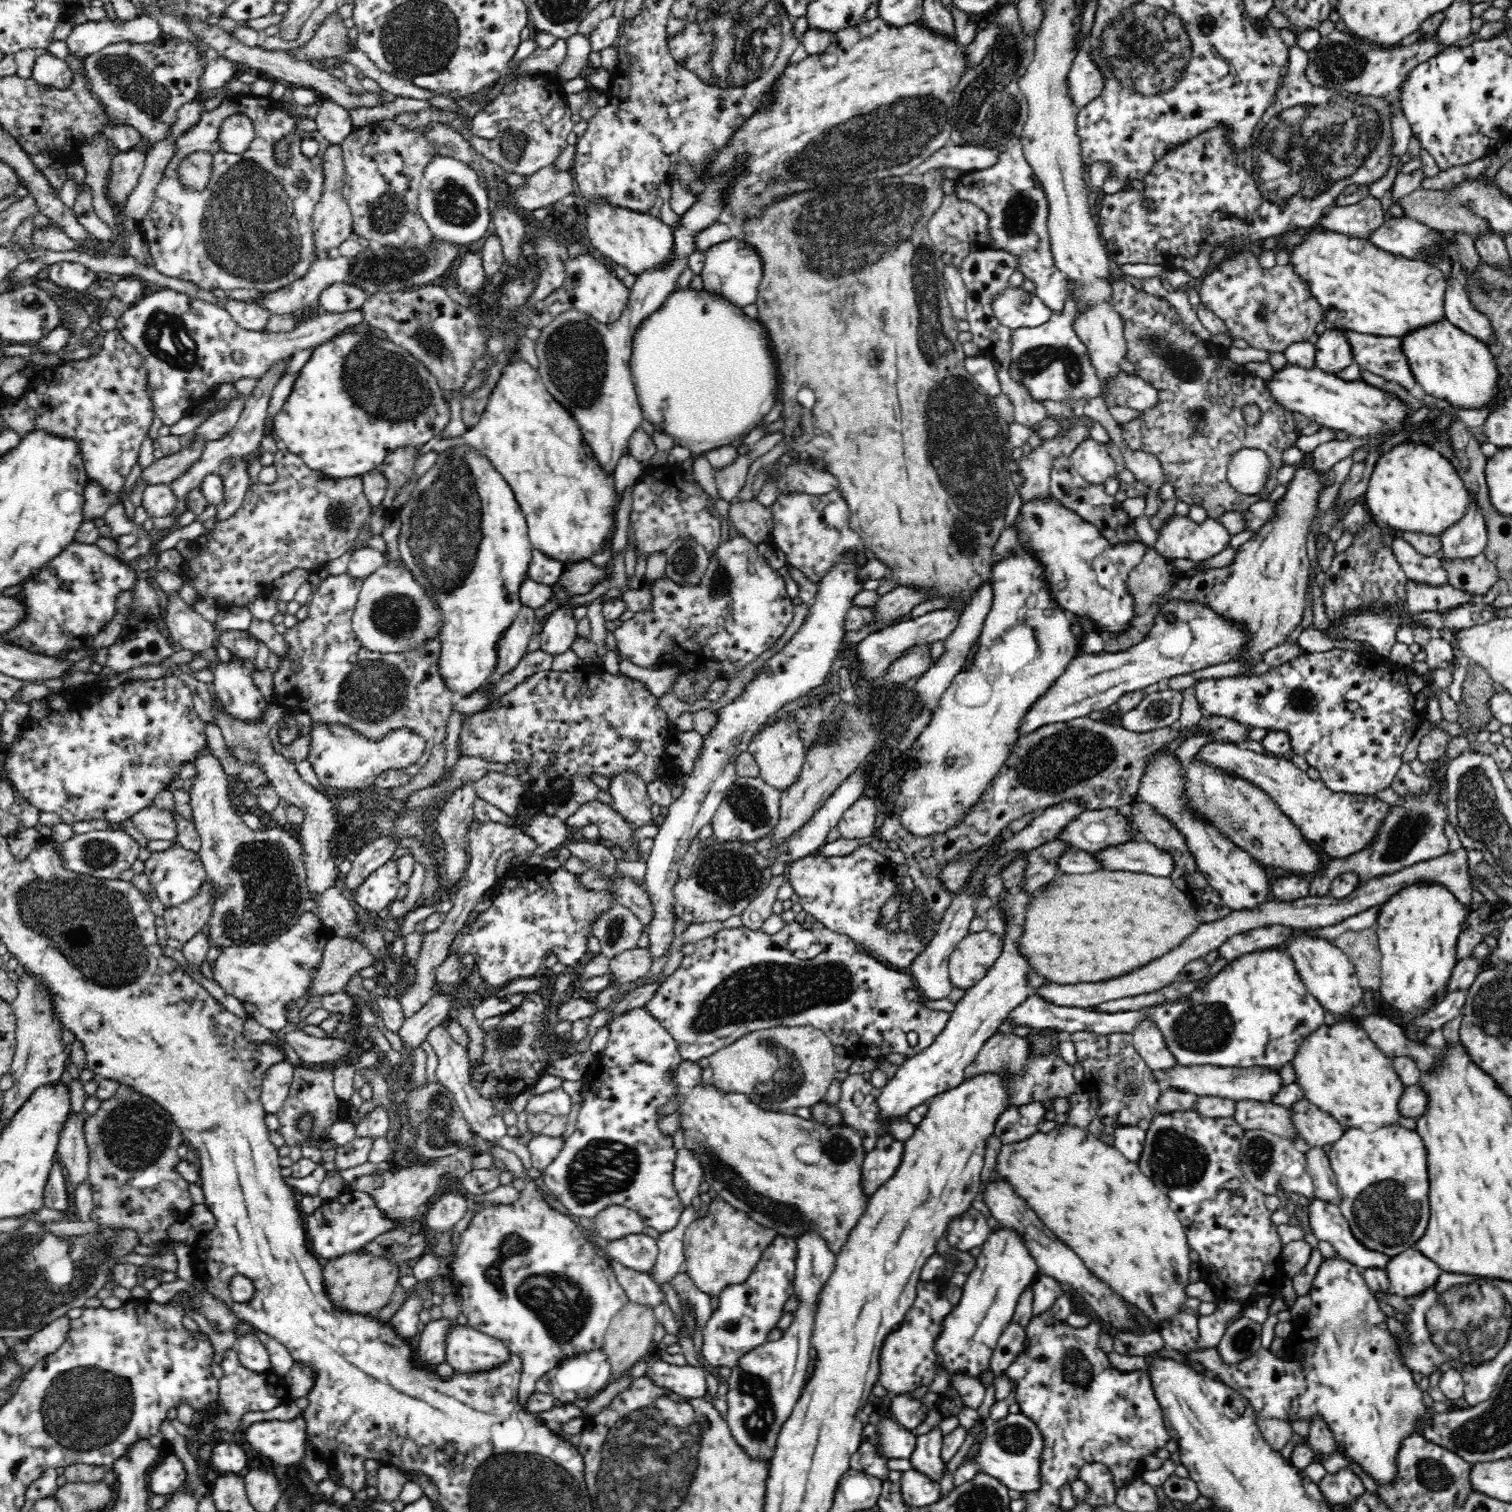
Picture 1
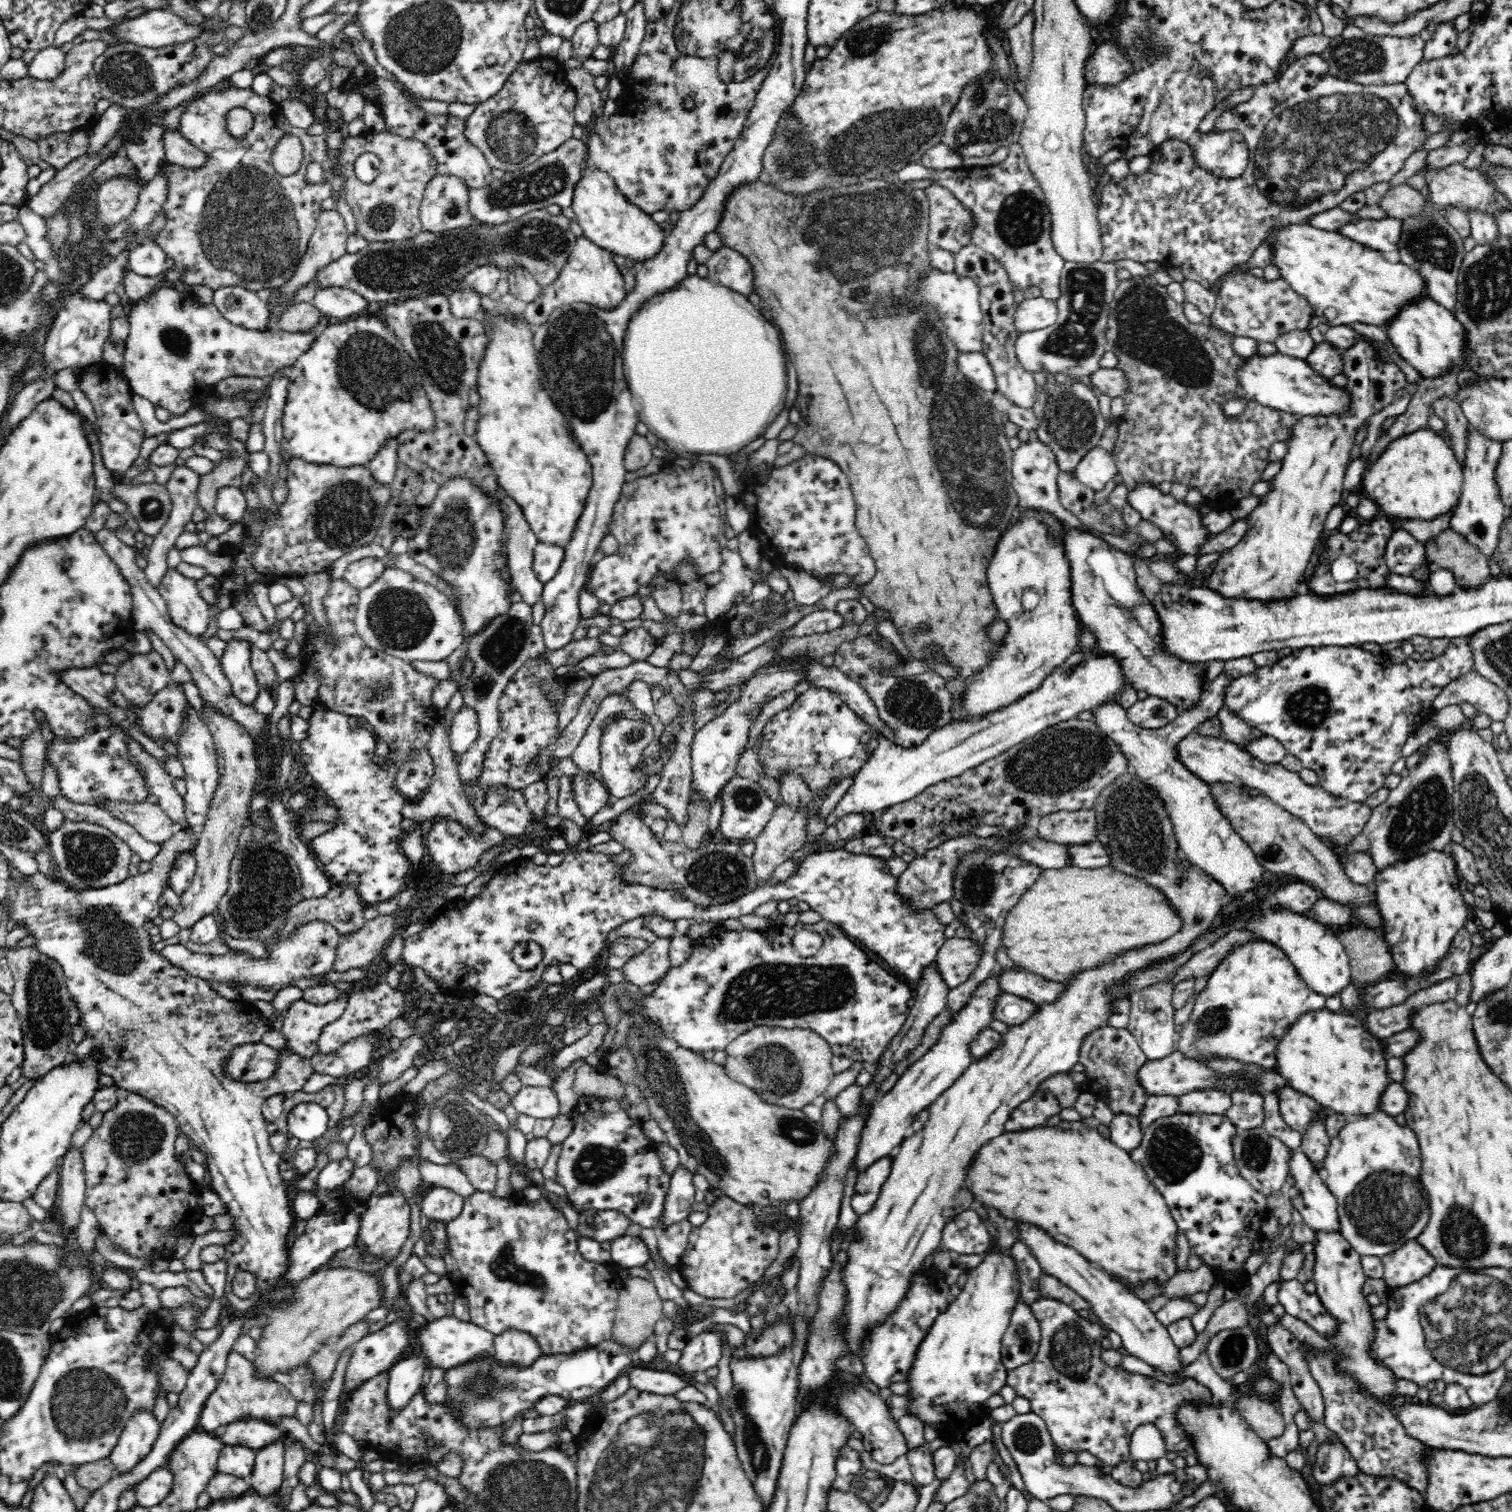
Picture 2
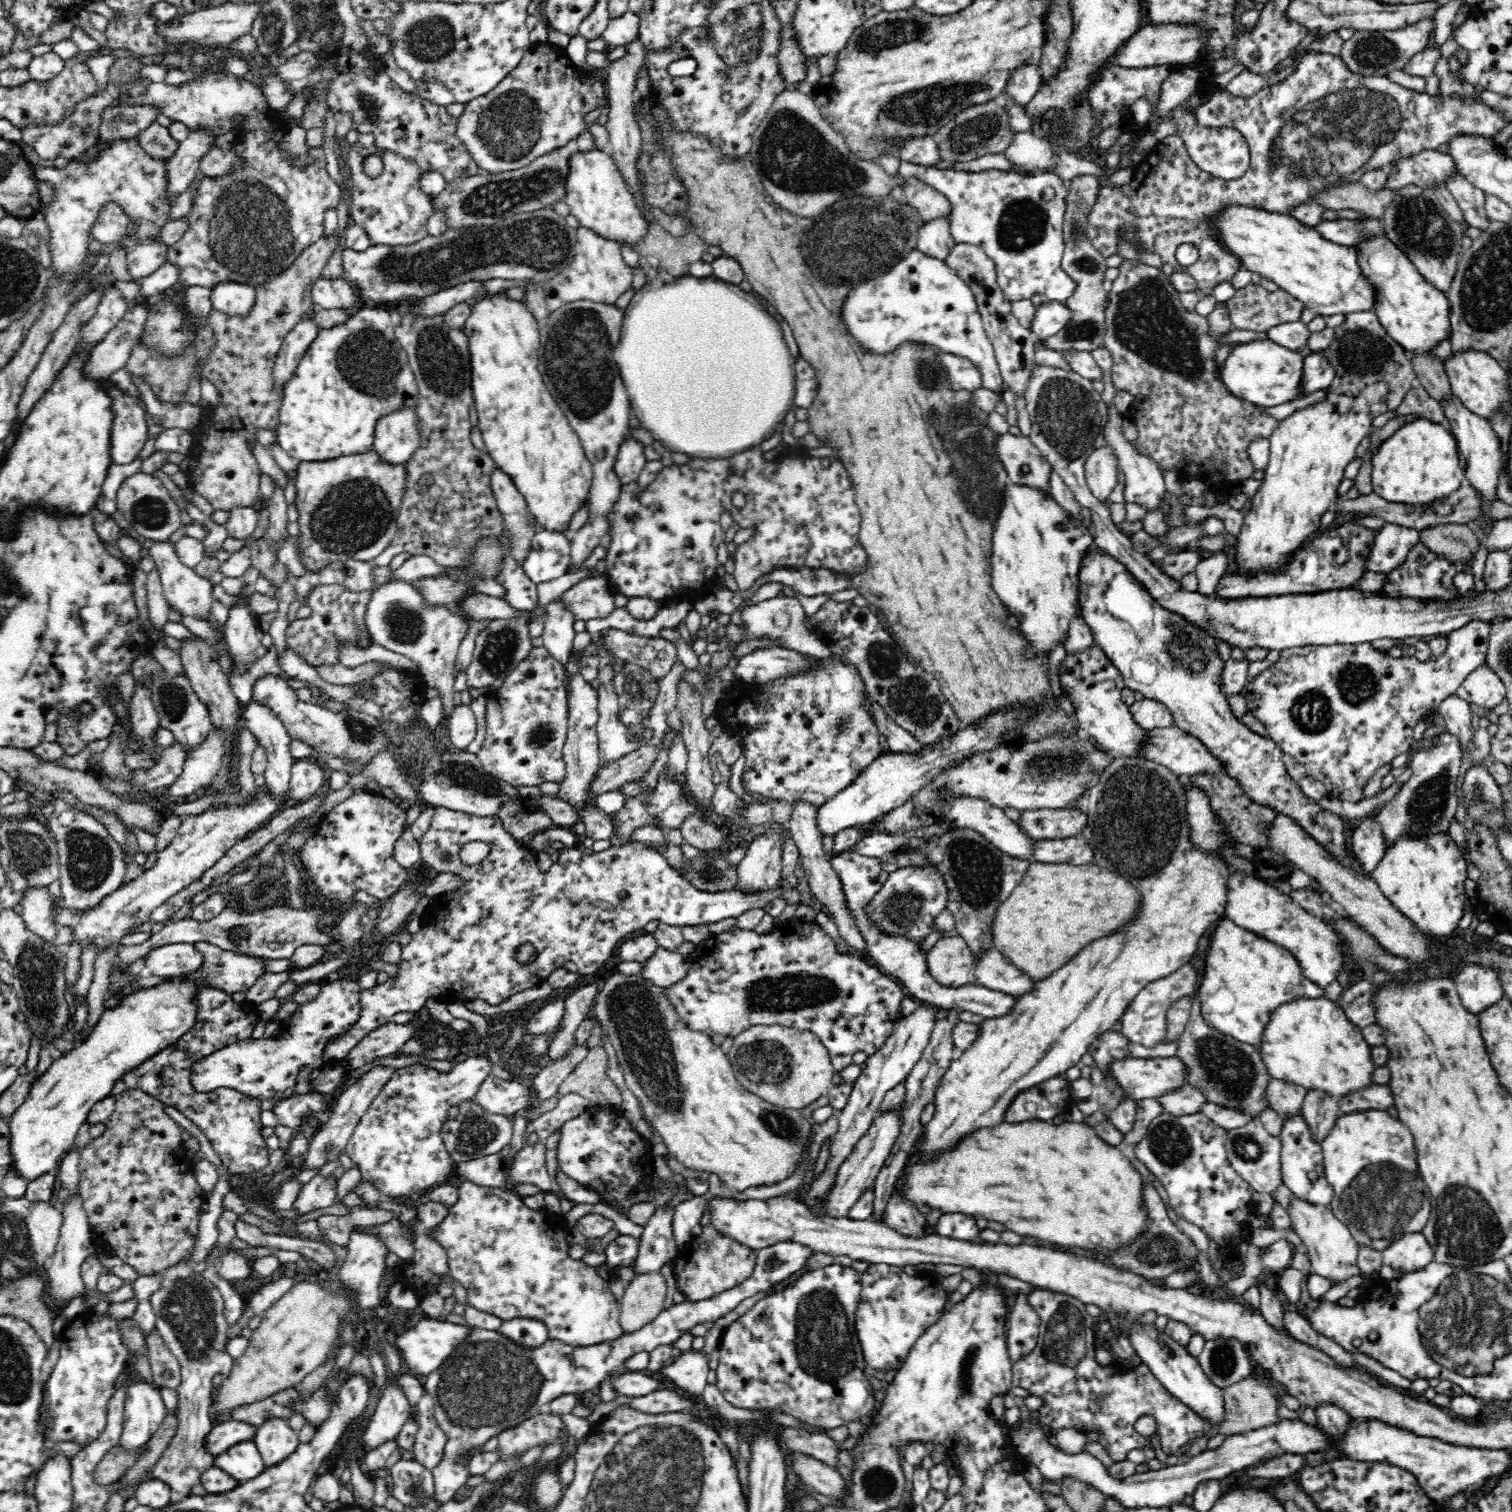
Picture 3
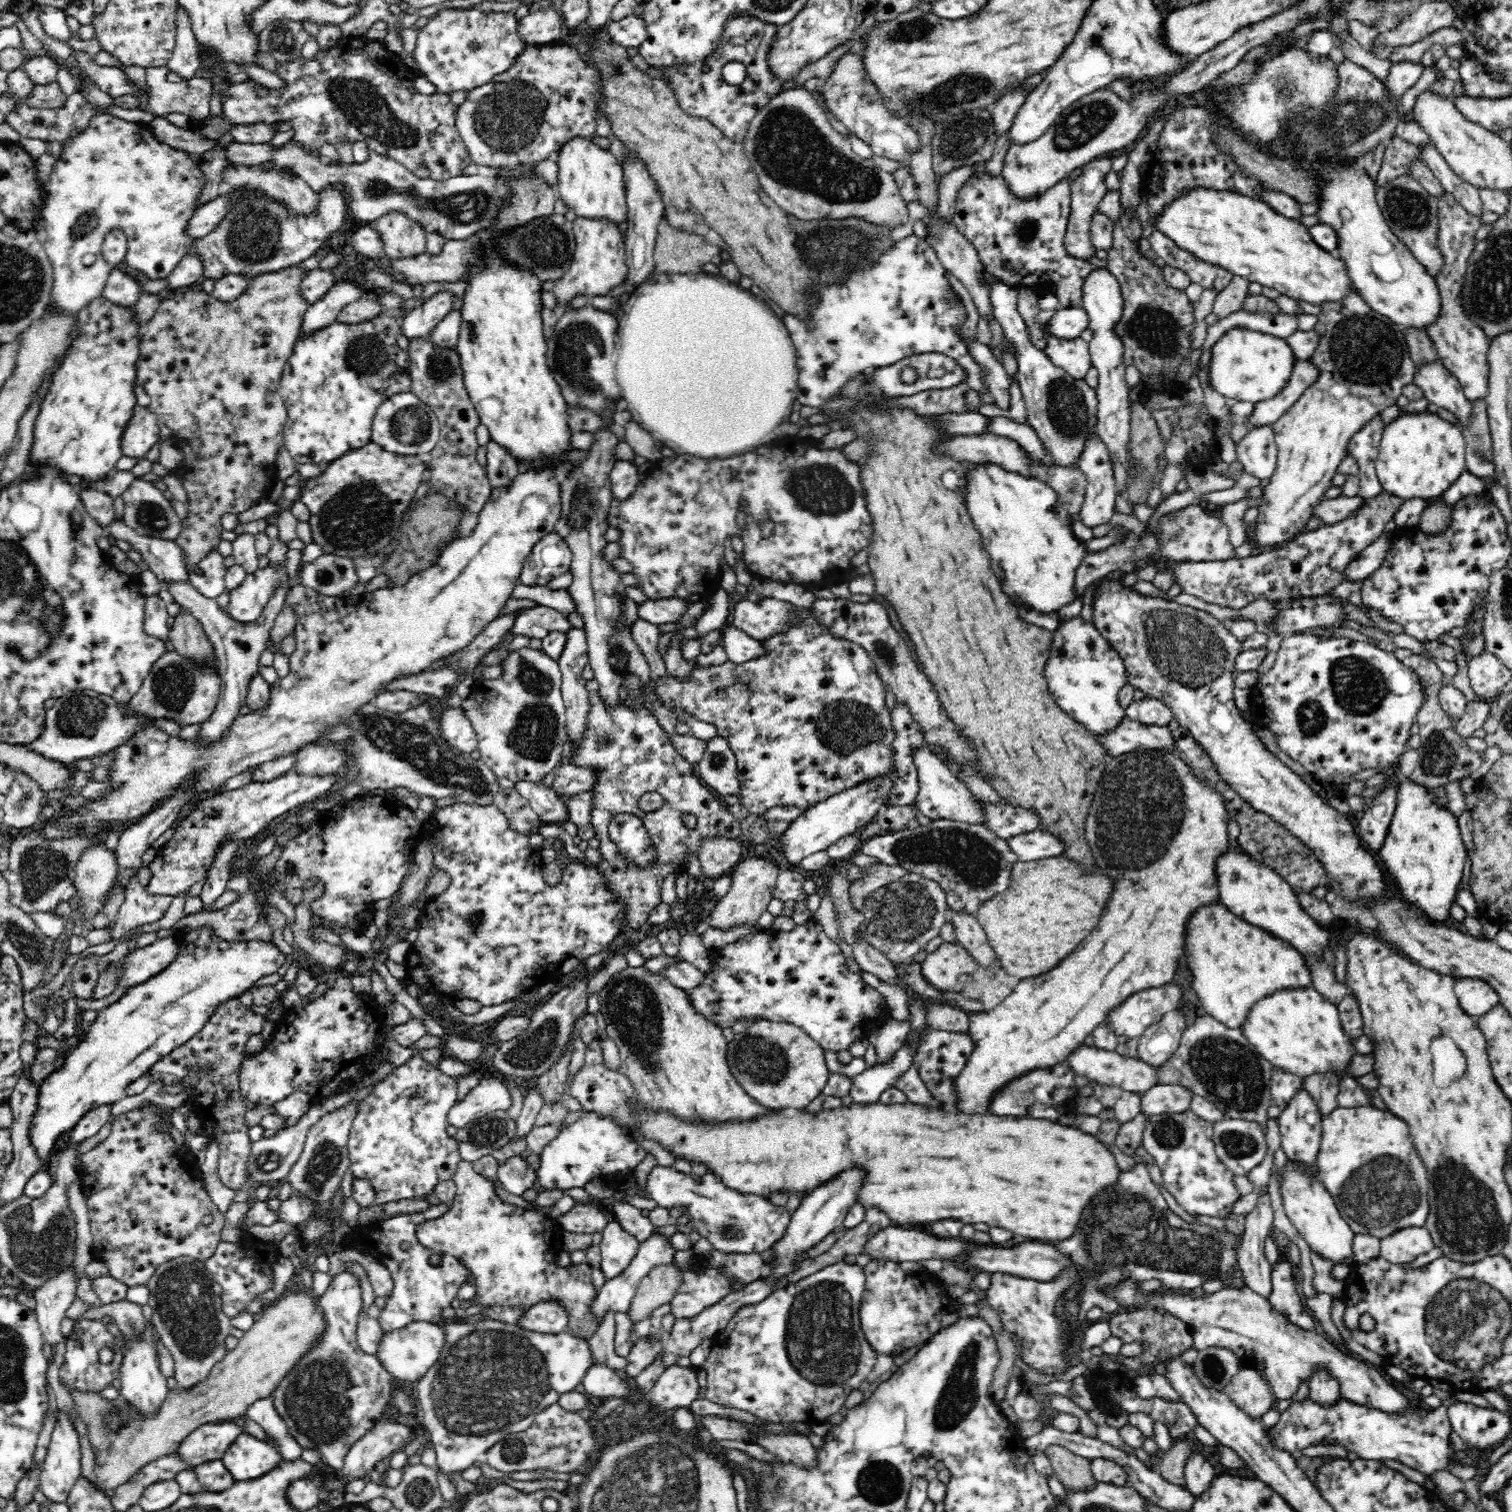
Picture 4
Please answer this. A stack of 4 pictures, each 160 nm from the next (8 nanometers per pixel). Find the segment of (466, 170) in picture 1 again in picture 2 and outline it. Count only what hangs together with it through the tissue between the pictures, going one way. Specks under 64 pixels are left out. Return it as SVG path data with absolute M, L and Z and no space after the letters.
M436 176L428 182L420 220L423 230L431 233L478 223L468 215L467 187L453 176Z

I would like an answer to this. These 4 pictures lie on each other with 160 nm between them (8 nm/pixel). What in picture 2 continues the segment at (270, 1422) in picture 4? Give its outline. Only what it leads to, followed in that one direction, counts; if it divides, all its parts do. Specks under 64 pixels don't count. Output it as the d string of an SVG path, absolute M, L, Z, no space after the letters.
M280 1438L256 1451L254 1472L248 1481L250 1486L258 1489L260 1495L267 1495L280 1487L284 1470L284 1453L289 1444L289 1439Z

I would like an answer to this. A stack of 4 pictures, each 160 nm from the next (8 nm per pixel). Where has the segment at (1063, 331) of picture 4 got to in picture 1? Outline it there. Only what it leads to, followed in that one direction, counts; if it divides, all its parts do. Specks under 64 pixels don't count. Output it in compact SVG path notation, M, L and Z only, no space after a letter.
M1011 285L994 298L992 309L998 320L1012 330L1040 326L1048 322L1053 315L1052 309L1034 292Z

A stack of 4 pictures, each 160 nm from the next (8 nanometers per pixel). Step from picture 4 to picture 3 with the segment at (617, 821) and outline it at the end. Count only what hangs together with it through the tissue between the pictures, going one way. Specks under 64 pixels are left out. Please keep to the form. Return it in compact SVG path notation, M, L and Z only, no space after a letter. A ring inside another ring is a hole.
M435 807L430 830L428 830L422 838L419 838L418 842L422 860L427 865L432 866L432 868L436 868L438 872L452 872L452 874L460 876L460 886L456 886L456 890L447 891L446 894L440 894L438 898L432 899L430 904L426 906L426 910L424 910L424 913L421 915L421 930L413 934L411 942L402 946L401 960L400 963L397 964L399 970L398 974L396 974L396 978L389 978L381 985L376 984L372 988L360 990L362 1012L360 1012L359 1024L353 1027L353 1030L348 1035L340 1039L335 1039L328 1044L328 1048L326 1048L326 1059L342 1060L356 1044L363 1040L366 1034L369 1034L372 1030L376 1030L378 1026L388 1023L392 1020L392 1016L398 1012L415 1012L420 1010L420 1008L426 1004L428 998L436 998L438 1002L444 1002L444 1004L450 1002L467 1002L473 1000L473 998L480 998L480 1000L485 1000L488 1004L497 1005L504 1002L506 998L514 996L517 992L522 992L523 990L536 986L536 984L540 984L540 982L544 982L554 970L563 967L568 961L572 961L578 966L579 975L593 975L593 973L603 966L607 959L611 958L614 953L614 948L616 948L616 944L618 944L621 938L626 938L628 934L643 929L650 921L658 920L660 923L680 928L684 926L697 926L698 924L710 925L726 918L737 918L740 914L750 909L762 909L773 900L782 898L785 891L791 890L778 888L769 892L761 892L760 895L744 895L744 892L736 891L735 889L722 890L720 892L699 890L686 879L686 875L682 874L681 870L676 870L670 866L668 860L666 860L656 848L652 848L648 842L640 842L640 840L636 840L636 842L630 840L630 842L625 842L623 845L606 848L606 850L593 852L590 855L584 855L576 847L570 849L567 847L562 848L558 860L553 863L546 872L542 872L536 866L536 858L540 858L540 854L529 844L529 839L519 840L510 836L510 834L504 830L500 817L496 815L468 814L444 807ZM468 842L485 842L490 844L491 849L489 850L488 856L478 864L464 864L460 858L460 848L462 848L464 844L468 844ZM524 944L530 944L530 946L534 948L534 952L536 952L536 958L534 958L532 962L528 962L528 964L516 960L516 954L518 954L520 946L524 946Z

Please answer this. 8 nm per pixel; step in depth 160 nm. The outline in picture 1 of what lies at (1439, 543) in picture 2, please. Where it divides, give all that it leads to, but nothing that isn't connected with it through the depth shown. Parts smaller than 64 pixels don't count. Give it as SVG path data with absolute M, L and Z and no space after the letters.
M1441 550L1436 557L1441 561L1442 568L1446 571L1448 584L1454 588L1480 597L1489 597L1493 593L1494 584L1499 580L1499 571L1485 558L1484 553L1470 558L1454 558L1453 560L1447 558Z

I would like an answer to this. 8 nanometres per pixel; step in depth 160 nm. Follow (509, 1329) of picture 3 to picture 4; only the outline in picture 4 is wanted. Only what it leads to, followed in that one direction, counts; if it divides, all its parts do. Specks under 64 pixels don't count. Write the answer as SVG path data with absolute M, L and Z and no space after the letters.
M558 1298L544 1299L533 1304L518 1322L520 1327L540 1333L560 1334L568 1331L570 1311Z

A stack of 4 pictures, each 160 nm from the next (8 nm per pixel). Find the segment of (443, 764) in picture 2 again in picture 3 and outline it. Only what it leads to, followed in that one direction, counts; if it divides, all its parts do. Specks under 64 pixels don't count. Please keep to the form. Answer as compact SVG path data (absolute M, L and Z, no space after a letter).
M390 579L374 589L374 596L368 602L366 625L368 633L372 635L372 642L402 654L422 666L421 679L428 691L436 689L444 697L443 717L448 718L455 707L455 660L468 624L445 608L427 608L420 594L410 584Z

